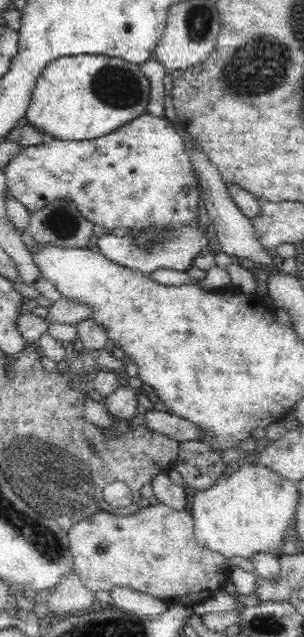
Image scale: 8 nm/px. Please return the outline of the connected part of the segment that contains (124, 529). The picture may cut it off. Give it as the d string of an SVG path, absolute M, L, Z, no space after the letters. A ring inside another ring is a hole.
M157 503L156 505L149 505L149 508L136 512L135 516L124 516L120 513L107 513L107 511L99 511L97 514L89 515L87 518L81 519L81 522L75 523L68 530L68 539L70 542L70 554L72 554L72 561L74 562L74 572L78 574L80 580L85 584L85 587L93 592L93 594L104 591L110 593L113 588L130 588L137 592L149 594L162 602L165 602L171 608L184 608L187 611L191 611L193 606L197 605L197 602L207 601L215 597L226 586L226 579L229 578L233 565L230 559L226 559L217 551L203 549L199 546L195 535L193 535L193 517L187 512L177 512L169 506L165 506L165 503Z

